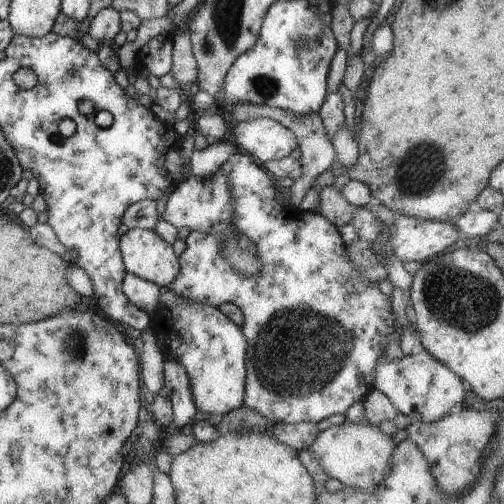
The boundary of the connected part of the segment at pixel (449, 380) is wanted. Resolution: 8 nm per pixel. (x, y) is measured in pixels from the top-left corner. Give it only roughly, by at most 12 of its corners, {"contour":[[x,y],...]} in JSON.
{"contour":[[422,350],[377,364],[374,386],[412,421],[461,407],[462,379]]}

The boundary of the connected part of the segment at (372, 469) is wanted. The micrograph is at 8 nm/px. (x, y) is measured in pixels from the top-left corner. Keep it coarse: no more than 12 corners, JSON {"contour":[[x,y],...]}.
{"contour":[[370,421],[319,431],[319,479],[371,493],[393,467],[392,435]]}

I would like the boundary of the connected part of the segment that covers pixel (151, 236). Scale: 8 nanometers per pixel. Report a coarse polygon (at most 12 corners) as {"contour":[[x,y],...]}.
{"contour":[[154,229],[119,237],[127,273],[166,288],[179,273],[172,245]]}

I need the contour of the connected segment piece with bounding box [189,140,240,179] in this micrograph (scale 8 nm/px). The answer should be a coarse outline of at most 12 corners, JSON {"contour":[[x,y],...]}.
{"contour":[[210,141],[204,150],[194,149],[190,172],[207,179],[234,154],[237,146]]}

